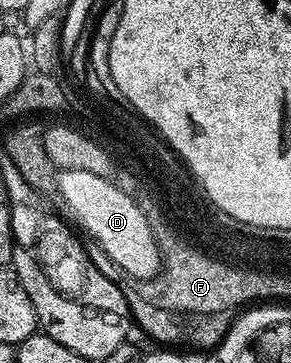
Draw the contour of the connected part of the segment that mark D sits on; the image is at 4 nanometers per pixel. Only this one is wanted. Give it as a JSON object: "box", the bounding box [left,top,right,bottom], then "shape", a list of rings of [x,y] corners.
{"box":[58,171,161,280],"shape":[[[60,171],[58,175],[58,192],[64,198],[70,214],[76,223],[96,239],[96,247],[105,252],[113,264],[124,271],[125,276],[133,280],[148,280],[161,271],[161,253],[151,235],[150,225],[144,216],[145,211],[139,208],[134,200],[110,180],[98,173],[85,171]]]}

